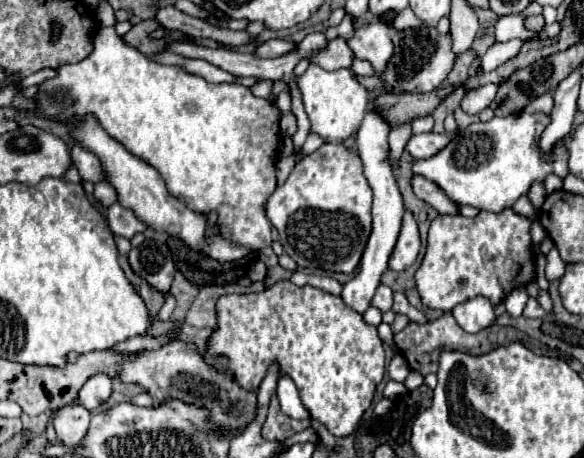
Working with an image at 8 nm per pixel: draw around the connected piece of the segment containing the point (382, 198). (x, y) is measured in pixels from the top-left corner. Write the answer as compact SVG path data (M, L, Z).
M370 110L364 120L362 126L356 134L356 146L358 146L358 156L362 160L362 168L364 168L364 178L368 180L368 186L374 192L374 204L372 204L372 234L366 246L366 252L360 260L360 272L356 278L352 278L350 282L344 284L342 290L342 300L348 308L352 308L354 312L364 312L370 306L370 300L380 284L380 276L382 272L388 268L388 260L390 254L394 250L394 244L398 240L400 234L400 226L402 226L402 216L404 216L404 202L402 202L402 194L398 190L394 172L392 172L392 164L390 164L390 146L388 146L388 134L390 134L392 126L384 120L380 110Z

